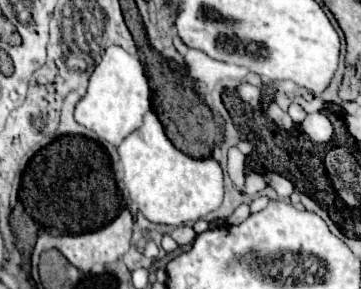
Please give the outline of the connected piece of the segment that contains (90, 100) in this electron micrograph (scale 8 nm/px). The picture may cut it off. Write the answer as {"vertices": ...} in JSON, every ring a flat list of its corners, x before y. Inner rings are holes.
{"vertices":[[108,47,90,75,88,91,78,101,74,119,80,125,96,131,100,141,120,145,132,131,142,125,142,117,146,111,150,111,150,87,144,77,140,59,126,53,122,47]]}

